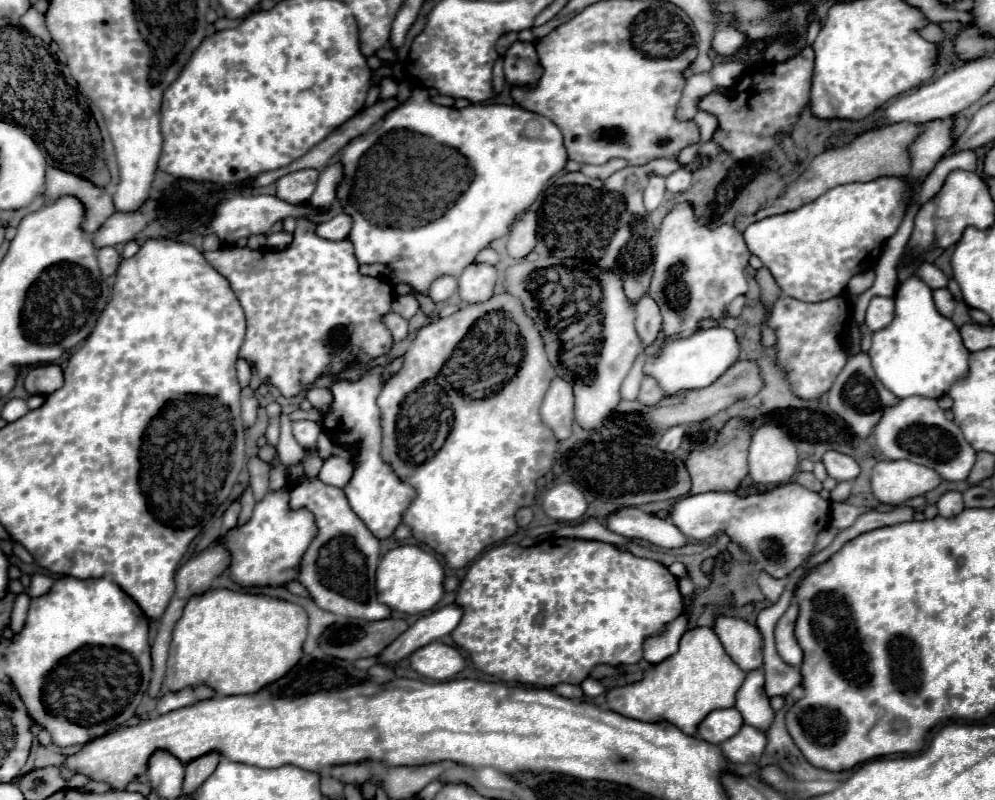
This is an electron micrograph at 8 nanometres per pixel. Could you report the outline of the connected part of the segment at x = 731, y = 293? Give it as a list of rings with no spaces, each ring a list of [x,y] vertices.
[[[690,202],[674,204],[658,228],[654,274],[648,290],[652,300],[660,306],[662,340],[688,338],[700,330],[702,320],[726,320],[730,302],[748,292],[744,274],[748,260],[750,252],[742,232],[734,224],[708,226],[694,216]]]

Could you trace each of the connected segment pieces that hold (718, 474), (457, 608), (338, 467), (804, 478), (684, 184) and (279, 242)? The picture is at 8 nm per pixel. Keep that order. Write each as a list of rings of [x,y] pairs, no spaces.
[[[734,416],[718,432],[716,442],[712,446],[708,446],[704,450],[692,450],[686,456],[684,466],[692,478],[690,494],[700,494],[700,492],[708,492],[708,490],[736,490],[738,488],[738,484],[748,474],[746,458],[748,458],[750,432],[752,432],[752,422],[748,422],[748,418]]]
[[[448,604],[440,610],[434,610],[426,616],[422,616],[416,624],[412,624],[404,634],[400,634],[384,652],[382,652],[382,662],[386,666],[396,664],[398,660],[410,656],[414,650],[450,634],[462,618],[464,610],[460,604]]]
[[[330,456],[330,458],[326,458],[326,462],[324,462],[324,466],[320,468],[318,476],[320,476],[320,480],[322,480],[324,484],[344,488],[346,482],[348,482],[350,476],[352,476],[352,466],[348,464],[346,458]]]
[[[796,472],[794,474],[794,480],[798,484],[802,484],[804,488],[808,488],[808,490],[814,490],[814,492],[820,492],[822,490],[822,482],[818,482],[812,472]]]
[[[680,168],[666,178],[666,188],[670,192],[684,192],[690,186],[690,182],[692,182],[692,172]]]
[[[278,232],[278,234],[268,234],[268,236],[266,236],[266,246],[268,246],[268,248],[282,250],[282,248],[286,248],[290,242],[292,242],[292,234],[286,234],[286,232]]]

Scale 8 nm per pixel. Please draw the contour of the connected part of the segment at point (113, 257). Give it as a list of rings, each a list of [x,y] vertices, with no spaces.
[[[112,246],[100,248],[98,250],[98,264],[100,264],[100,270],[104,276],[112,276],[120,264],[120,254]]]

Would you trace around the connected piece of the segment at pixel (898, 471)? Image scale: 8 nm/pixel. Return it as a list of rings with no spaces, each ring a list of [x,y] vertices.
[[[882,460],[872,468],[872,492],[880,502],[886,504],[902,504],[908,498],[922,496],[934,490],[942,482],[936,470],[928,470],[928,466],[920,466],[908,460]]]

